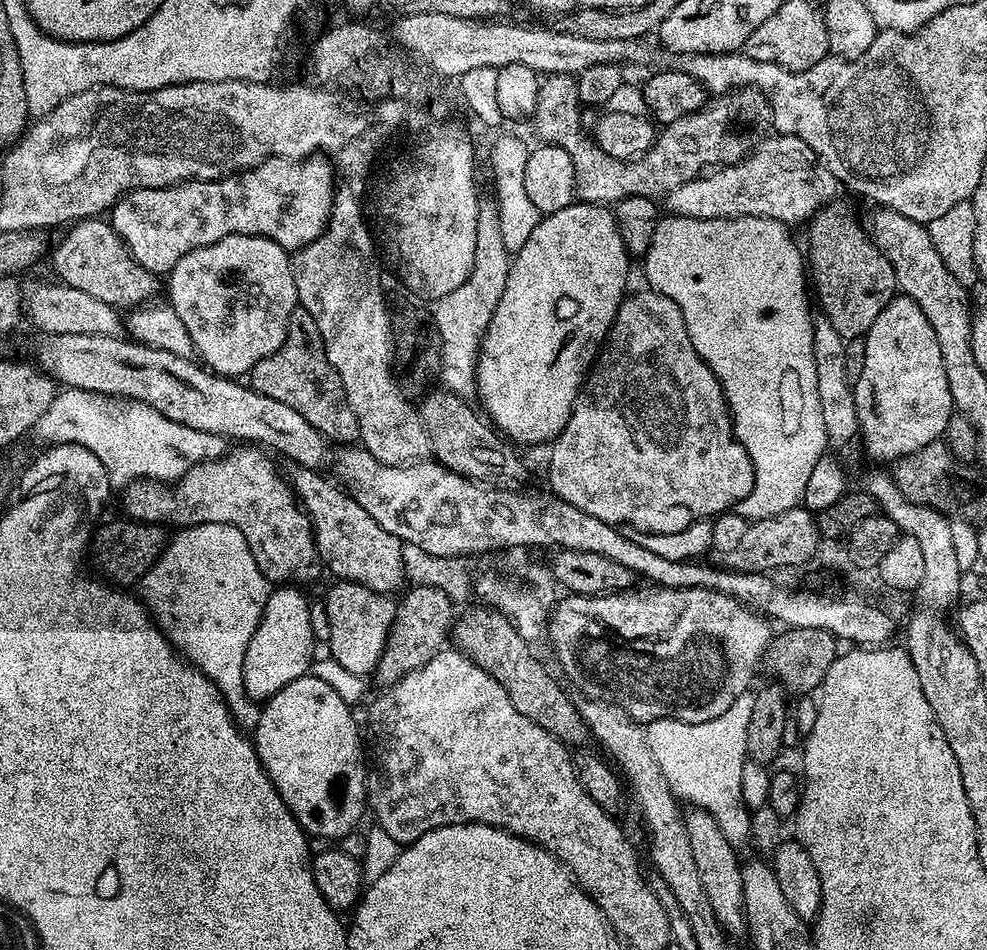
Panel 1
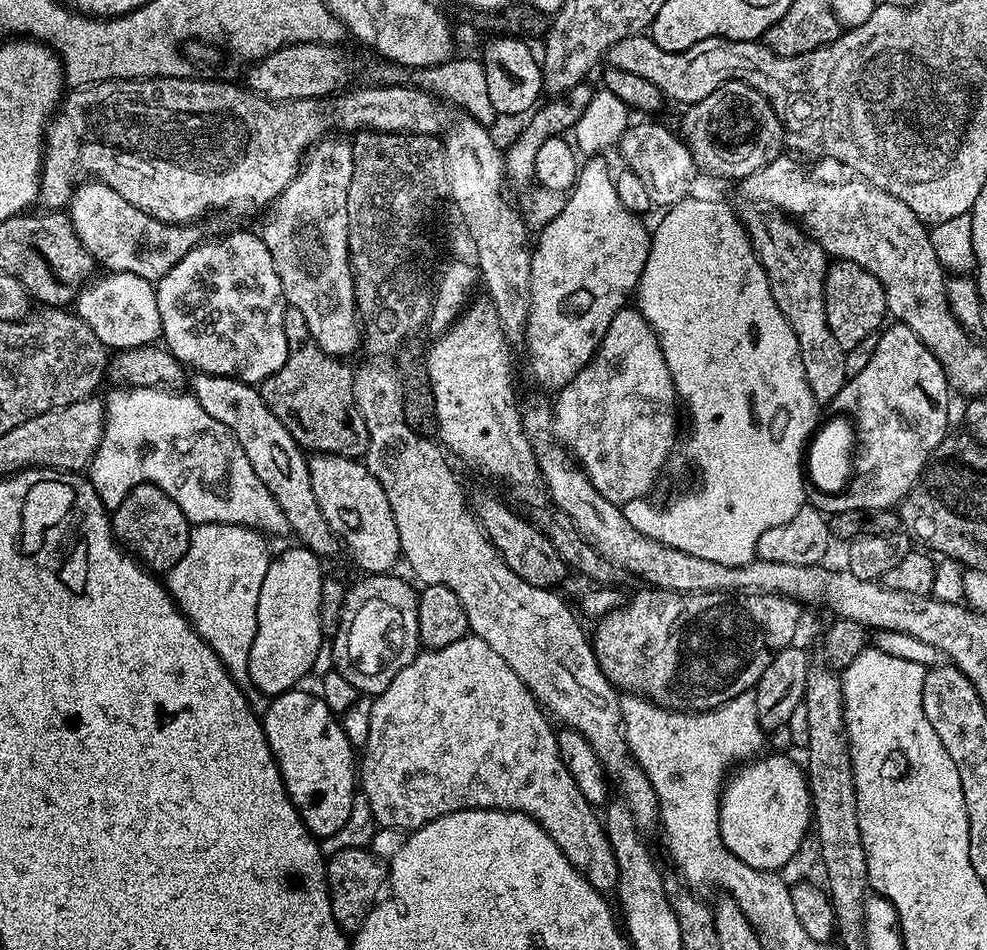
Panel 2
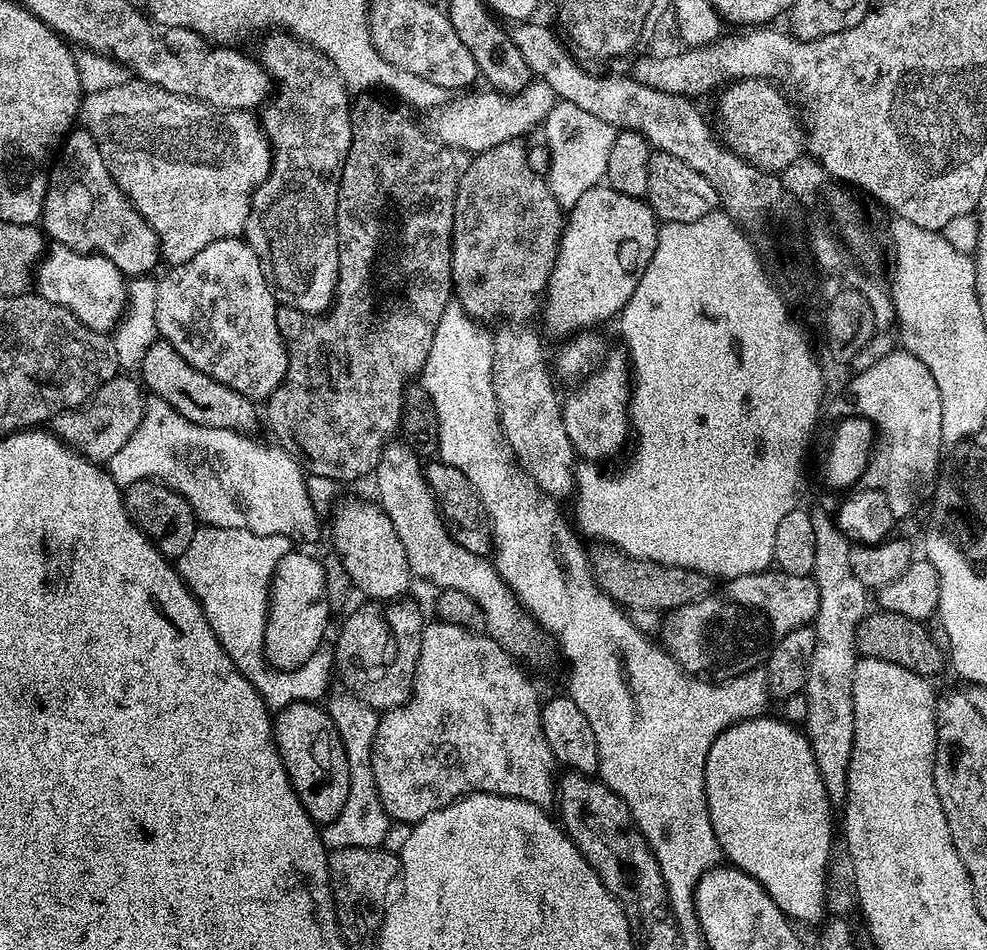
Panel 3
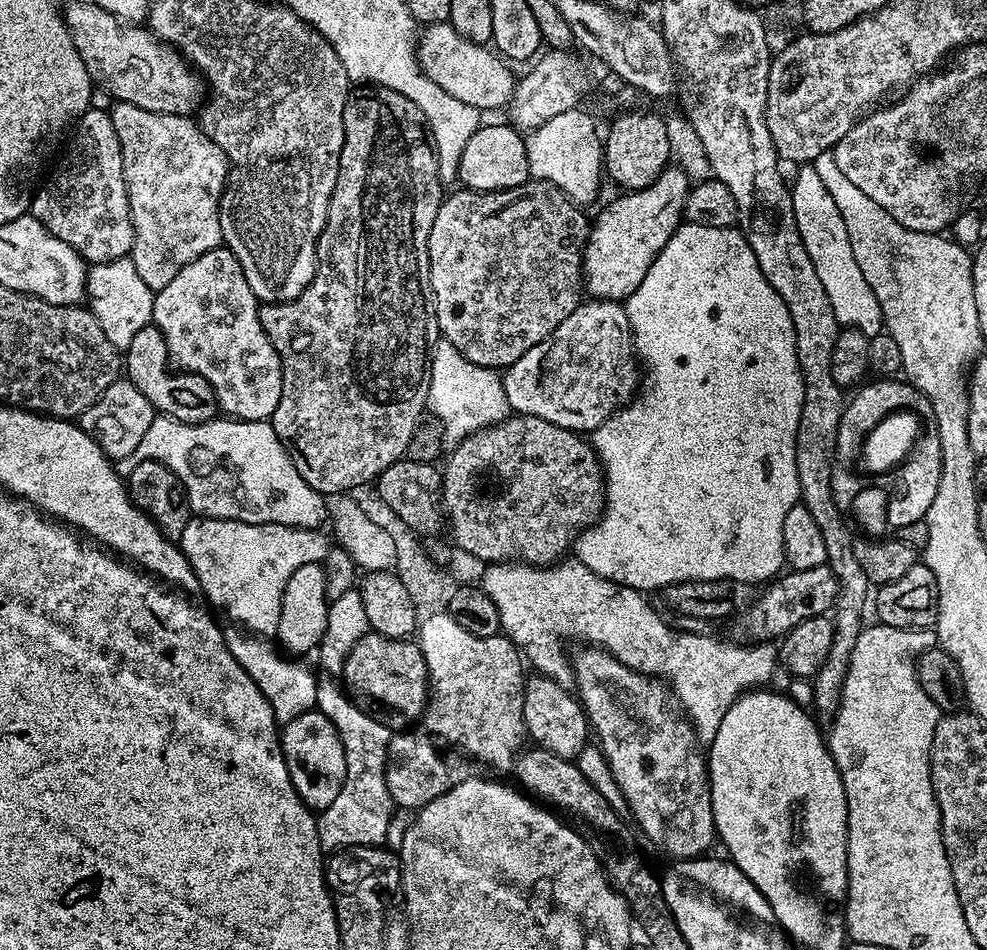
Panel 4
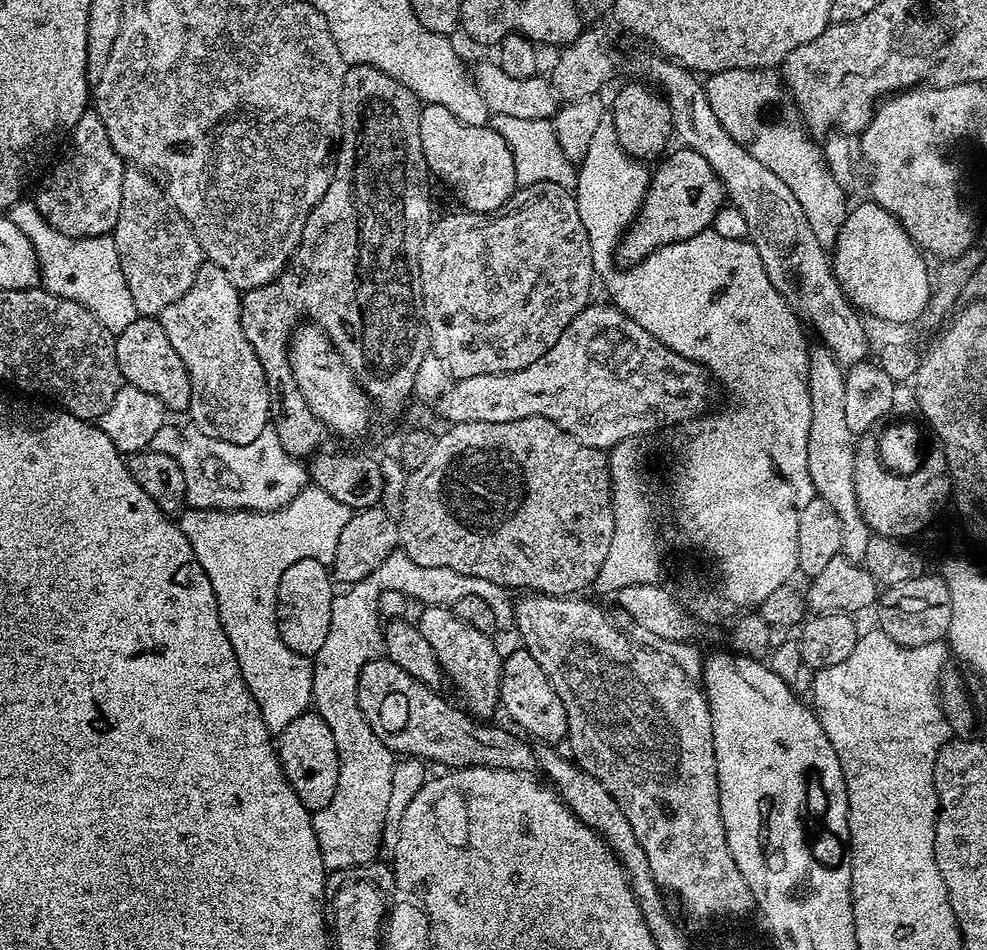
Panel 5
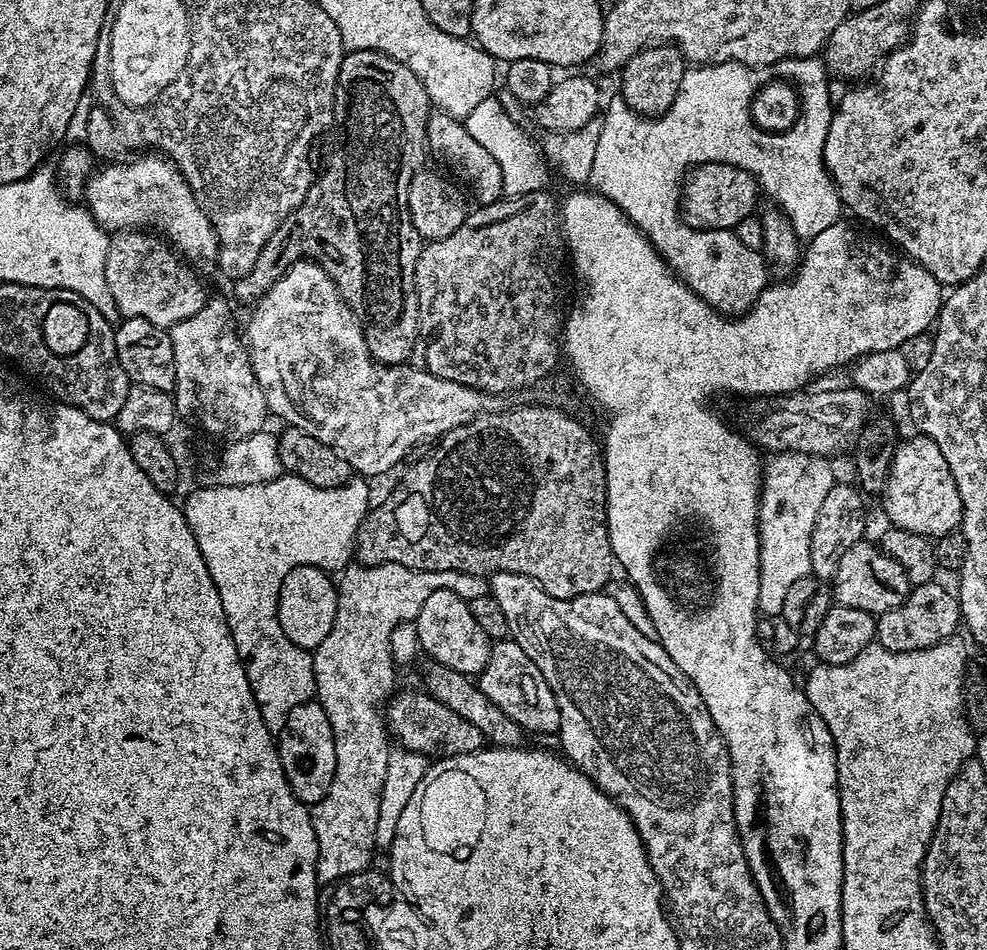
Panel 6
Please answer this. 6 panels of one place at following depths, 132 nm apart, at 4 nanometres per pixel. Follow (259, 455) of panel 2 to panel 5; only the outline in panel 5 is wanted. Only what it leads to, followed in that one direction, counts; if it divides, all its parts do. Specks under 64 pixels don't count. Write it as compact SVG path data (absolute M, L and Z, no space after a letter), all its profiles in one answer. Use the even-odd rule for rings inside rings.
M137 315L136 320L116 336L116 357L121 377L127 383L138 386L138 390L146 390L146 394L154 394L169 413L187 413L192 397L190 378L186 366L182 366L182 358L178 358L174 346L170 346L170 338L166 338L166 330L162 330L159 319Z

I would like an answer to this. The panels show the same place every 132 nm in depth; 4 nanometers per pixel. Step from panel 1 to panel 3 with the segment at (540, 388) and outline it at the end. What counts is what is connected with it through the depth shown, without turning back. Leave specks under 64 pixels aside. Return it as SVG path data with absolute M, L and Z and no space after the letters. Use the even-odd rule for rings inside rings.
M607 186L586 189L582 198L570 205L546 299L542 304L542 317L548 323L549 330L557 332L560 338L567 338L581 330L595 329L600 326L596 324L611 316L612 319L619 317L626 302L630 302L630 294L638 290L638 282L642 282L654 258L661 235L661 225L647 199L627 196Z

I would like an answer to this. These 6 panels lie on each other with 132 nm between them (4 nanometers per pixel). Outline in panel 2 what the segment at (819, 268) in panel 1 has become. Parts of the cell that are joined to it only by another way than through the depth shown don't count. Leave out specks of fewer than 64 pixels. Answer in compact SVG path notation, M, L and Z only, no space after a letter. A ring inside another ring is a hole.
M833 259L829 263L828 273L824 279L824 297L826 322L830 322L834 338L838 338L838 342L845 350L862 342L862 338L877 335L888 316L882 282L878 282L878 278L870 274L870 270L862 270L862 266L858 266L852 260Z

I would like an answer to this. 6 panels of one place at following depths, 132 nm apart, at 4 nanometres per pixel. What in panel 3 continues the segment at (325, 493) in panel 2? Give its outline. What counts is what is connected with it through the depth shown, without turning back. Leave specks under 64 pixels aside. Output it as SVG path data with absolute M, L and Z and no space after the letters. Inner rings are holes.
M348 500L336 512L332 520L332 540L336 543L335 555L340 557L342 566L346 566L346 574L350 574L352 587L372 602L396 602L414 580L412 570L408 566L406 550L402 546L402 538L398 538L398 530L394 530L394 522L379 503L368 500Z

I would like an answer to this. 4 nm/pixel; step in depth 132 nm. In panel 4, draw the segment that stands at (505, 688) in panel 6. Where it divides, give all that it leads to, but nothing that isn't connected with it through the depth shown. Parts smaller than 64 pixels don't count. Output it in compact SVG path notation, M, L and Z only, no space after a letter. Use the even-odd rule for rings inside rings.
M532 674L527 677L522 714L524 731L530 737L531 743L537 748L550 750L550 754L558 754L558 758L575 761L576 755L587 746L588 740L590 744L590 725L584 707L565 685L549 676Z

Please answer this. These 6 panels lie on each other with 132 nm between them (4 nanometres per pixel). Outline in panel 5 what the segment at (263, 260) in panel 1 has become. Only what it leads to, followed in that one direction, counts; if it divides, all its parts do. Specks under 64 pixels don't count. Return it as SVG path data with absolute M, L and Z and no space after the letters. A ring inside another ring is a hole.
M205 262L200 265L194 278L194 286L190 286L190 290L186 290L186 294L182 294L178 302L170 302L170 306L160 312L158 319L162 330L166 330L166 338L170 338L170 346L174 346L178 358L182 358L182 366L186 366L186 374L190 378L192 397L187 415L191 424L202 430L202 434L210 434L210 438L249 444L254 442L254 438L258 438L258 434L262 434L264 428L269 427L270 417L274 412L274 400L270 395L268 379L262 370L262 362L258 354L254 354L254 346L246 342L246 334L242 334L241 295L241 289L230 282L230 274L226 274L222 266Z

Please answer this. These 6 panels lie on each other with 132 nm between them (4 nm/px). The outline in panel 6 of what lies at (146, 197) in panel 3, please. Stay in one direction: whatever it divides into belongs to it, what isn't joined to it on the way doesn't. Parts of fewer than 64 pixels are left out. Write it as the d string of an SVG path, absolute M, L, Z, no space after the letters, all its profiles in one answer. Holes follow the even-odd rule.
M125 230L115 233L109 239L106 250L106 286L110 286L110 294L114 294L114 302L118 306L121 317L146 318L146 322L154 322L154 326L170 330L178 322L190 318L190 314L198 314L206 303L204 288L196 277L197 269L189 264L167 240L148 230Z

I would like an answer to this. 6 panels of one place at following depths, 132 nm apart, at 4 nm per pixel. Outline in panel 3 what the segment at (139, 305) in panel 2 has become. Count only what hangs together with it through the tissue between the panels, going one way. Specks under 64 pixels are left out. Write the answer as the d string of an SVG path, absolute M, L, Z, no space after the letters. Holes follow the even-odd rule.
M61 246L45 251L34 269L34 288L42 298L70 310L90 330L105 334L115 329L127 304L126 278L109 259Z

